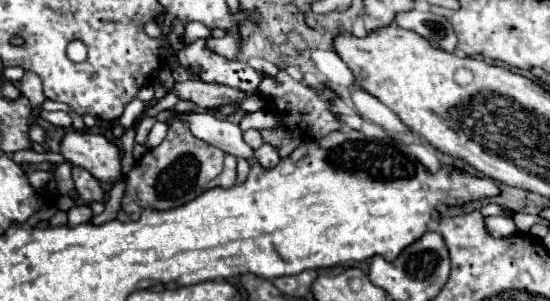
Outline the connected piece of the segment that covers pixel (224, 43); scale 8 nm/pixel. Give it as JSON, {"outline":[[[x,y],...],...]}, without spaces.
{"outline":[[[234,28],[234,30],[226,32],[224,38],[220,38],[220,40],[218,40],[218,38],[208,38],[206,42],[208,42],[208,48],[214,50],[216,54],[220,54],[220,56],[224,56],[224,58],[228,58],[228,60],[238,60],[240,40],[242,40],[242,36],[240,36],[240,32]]]}

